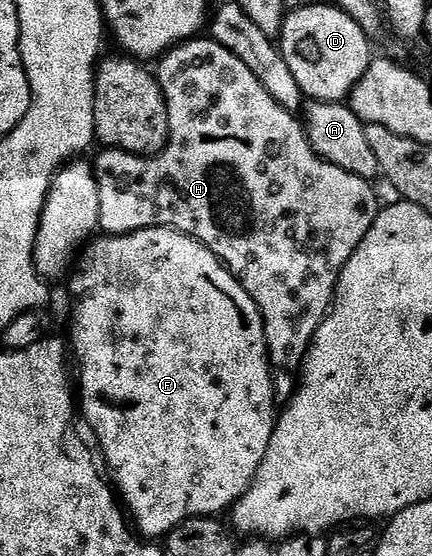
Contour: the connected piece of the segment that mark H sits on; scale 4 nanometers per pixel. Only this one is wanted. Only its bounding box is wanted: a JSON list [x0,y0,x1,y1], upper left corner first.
[94,36,378,400]

